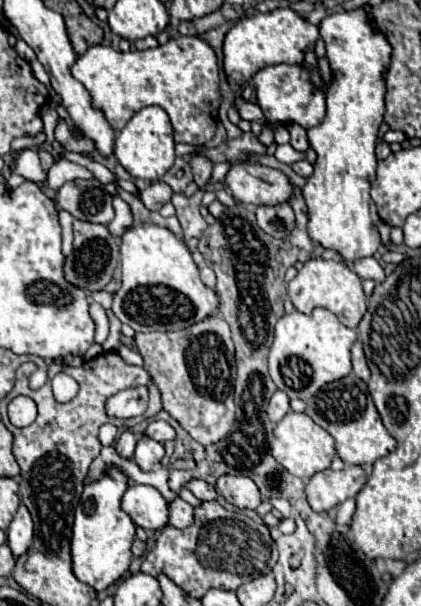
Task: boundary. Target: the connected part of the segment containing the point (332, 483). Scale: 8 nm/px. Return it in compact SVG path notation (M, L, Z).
M345 466L343 470L323 470L317 472L305 488L307 502L315 512L327 512L337 504L353 498L367 482L365 470L361 466Z

